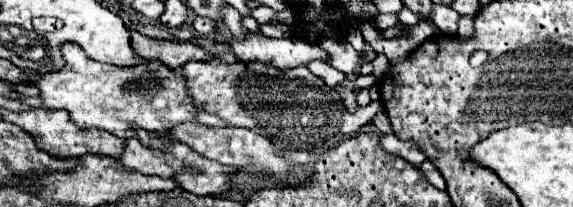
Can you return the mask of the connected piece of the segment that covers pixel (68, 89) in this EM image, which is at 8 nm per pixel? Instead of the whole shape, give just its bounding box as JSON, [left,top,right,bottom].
[24,43,196,145]

